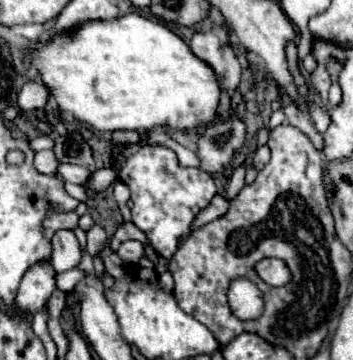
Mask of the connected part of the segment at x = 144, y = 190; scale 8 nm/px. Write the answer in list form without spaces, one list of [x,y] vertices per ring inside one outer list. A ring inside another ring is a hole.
[[[140,146],[136,154],[128,156],[124,164],[120,164],[118,178],[132,192],[132,222],[148,236],[152,248],[166,260],[174,256],[180,240],[190,234],[194,216],[216,196],[212,176],[208,172],[198,172],[198,168],[180,166],[176,154],[166,146]]]

